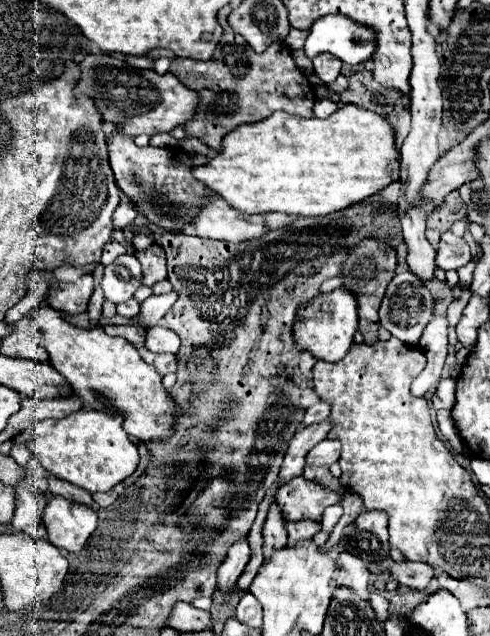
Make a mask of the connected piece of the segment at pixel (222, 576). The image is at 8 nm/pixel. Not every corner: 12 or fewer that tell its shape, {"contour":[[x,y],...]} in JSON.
{"contour":[[237,541],[217,571],[221,595],[231,595],[249,561],[247,541]]}

